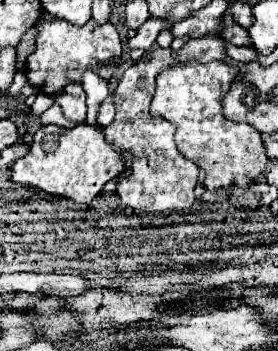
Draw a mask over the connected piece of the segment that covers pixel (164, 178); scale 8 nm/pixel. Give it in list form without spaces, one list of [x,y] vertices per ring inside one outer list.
[[[206,36],[198,40],[188,40],[180,50],[172,48],[156,48],[152,54],[142,58],[138,64],[132,64],[124,70],[114,90],[114,106],[116,118],[110,126],[106,126],[106,140],[116,150],[132,152],[132,174],[126,180],[116,184],[116,194],[126,208],[140,212],[166,212],[166,210],[186,210],[196,202],[194,186],[198,182],[198,168],[194,162],[184,160],[174,146],[174,126],[164,122],[162,118],[153,118],[149,111],[150,100],[156,86],[156,76],[176,64],[184,62],[214,62],[226,60],[228,54],[224,50],[224,40],[216,36]]]

